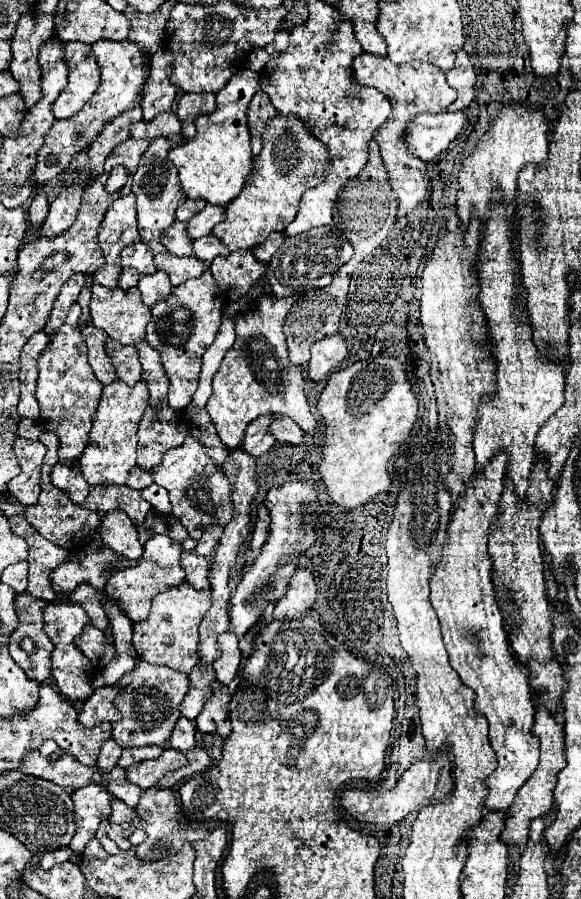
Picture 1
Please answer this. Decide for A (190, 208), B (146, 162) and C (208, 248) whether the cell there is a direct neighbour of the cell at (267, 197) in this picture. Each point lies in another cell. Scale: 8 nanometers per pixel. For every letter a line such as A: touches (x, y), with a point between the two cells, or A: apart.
A: apart
B: apart
C: touches (220, 241)

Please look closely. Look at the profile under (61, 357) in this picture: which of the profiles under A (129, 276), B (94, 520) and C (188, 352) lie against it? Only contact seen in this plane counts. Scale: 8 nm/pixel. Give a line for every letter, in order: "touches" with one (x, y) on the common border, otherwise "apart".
A: apart
B: touches (57, 440)
C: apart

